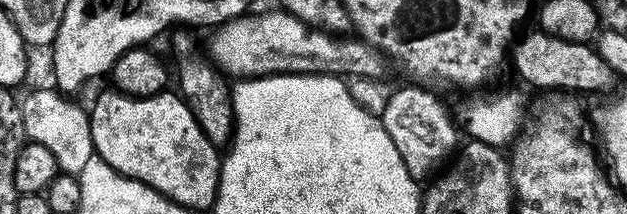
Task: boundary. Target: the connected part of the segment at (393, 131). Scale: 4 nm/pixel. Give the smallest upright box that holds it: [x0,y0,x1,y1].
[379,86,457,180]

